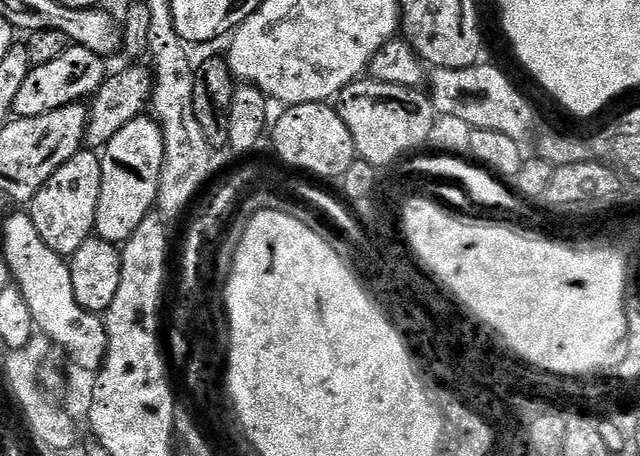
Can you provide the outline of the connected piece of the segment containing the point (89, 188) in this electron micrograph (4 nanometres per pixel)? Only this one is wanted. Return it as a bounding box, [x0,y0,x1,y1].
[30,150,102,258]

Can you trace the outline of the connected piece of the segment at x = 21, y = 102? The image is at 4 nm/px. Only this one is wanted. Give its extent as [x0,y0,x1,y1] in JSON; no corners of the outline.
[13,46,109,118]

